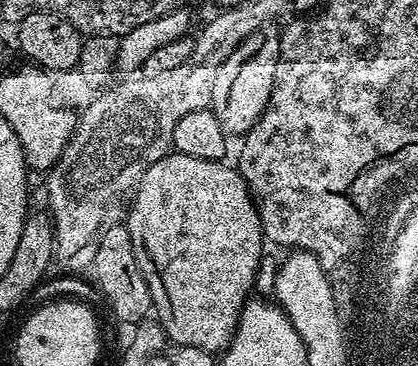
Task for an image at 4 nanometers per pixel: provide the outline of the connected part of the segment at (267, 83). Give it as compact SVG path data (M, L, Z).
M266 27L247 35L239 43L239 47L231 51L223 67L219 67L219 75L215 75L215 91L211 108L226 134L244 135L261 120L263 111L271 99L271 87L280 54L281 33L273 30L273 27Z

